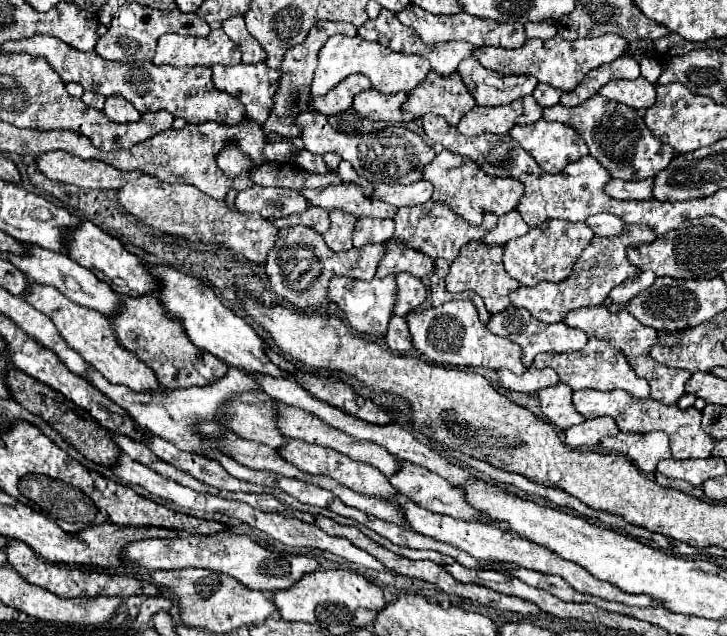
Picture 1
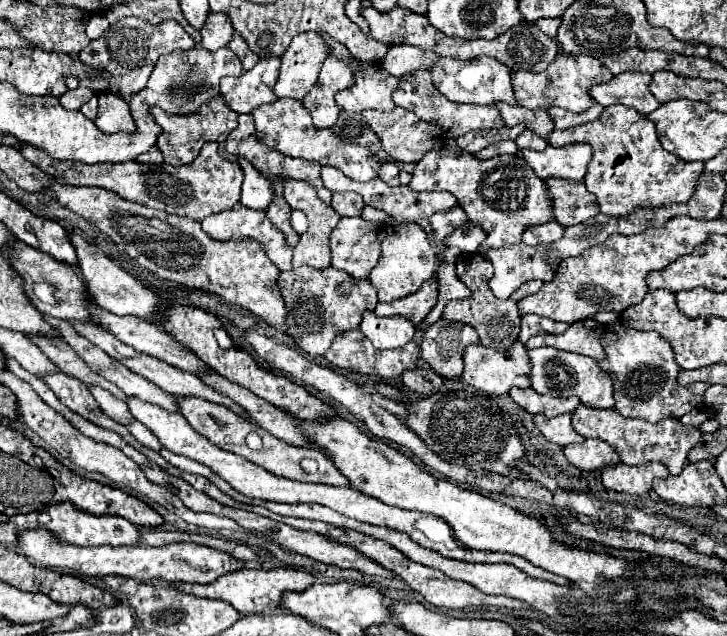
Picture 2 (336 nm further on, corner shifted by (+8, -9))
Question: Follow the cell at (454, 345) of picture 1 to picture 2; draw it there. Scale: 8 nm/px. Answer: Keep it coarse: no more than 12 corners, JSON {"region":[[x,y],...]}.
{"region":[[469,344],[459,382],[487,394],[529,388],[531,360],[507,350]]}

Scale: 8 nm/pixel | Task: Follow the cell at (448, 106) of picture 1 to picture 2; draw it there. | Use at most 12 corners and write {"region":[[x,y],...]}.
{"region":[[427,70],[401,76],[395,106],[439,124],[445,138],[503,126],[493,106],[457,104]]}

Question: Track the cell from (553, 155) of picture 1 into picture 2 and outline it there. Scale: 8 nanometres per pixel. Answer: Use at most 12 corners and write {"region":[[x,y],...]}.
{"region":[[577,142],[521,156],[541,180],[583,182],[591,146]]}

